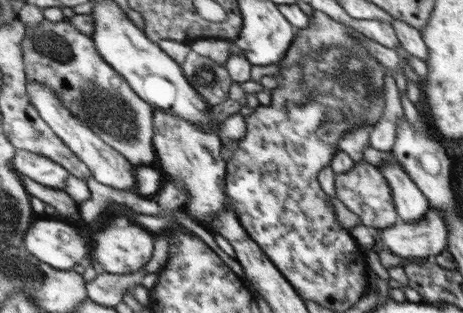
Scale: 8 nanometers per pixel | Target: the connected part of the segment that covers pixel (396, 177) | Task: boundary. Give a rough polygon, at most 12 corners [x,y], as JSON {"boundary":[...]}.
{"boundary":[[395,162],[379,166],[392,188],[399,220],[420,220],[428,199]]}

